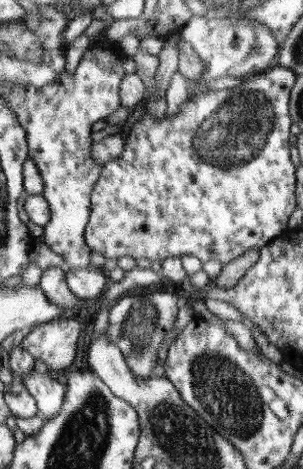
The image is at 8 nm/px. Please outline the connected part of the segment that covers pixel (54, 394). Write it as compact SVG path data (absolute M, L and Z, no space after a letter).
M33 369L21 382L35 397L38 413L45 415L46 420L54 418L61 411L65 386L57 379L53 379L49 373L39 373Z

